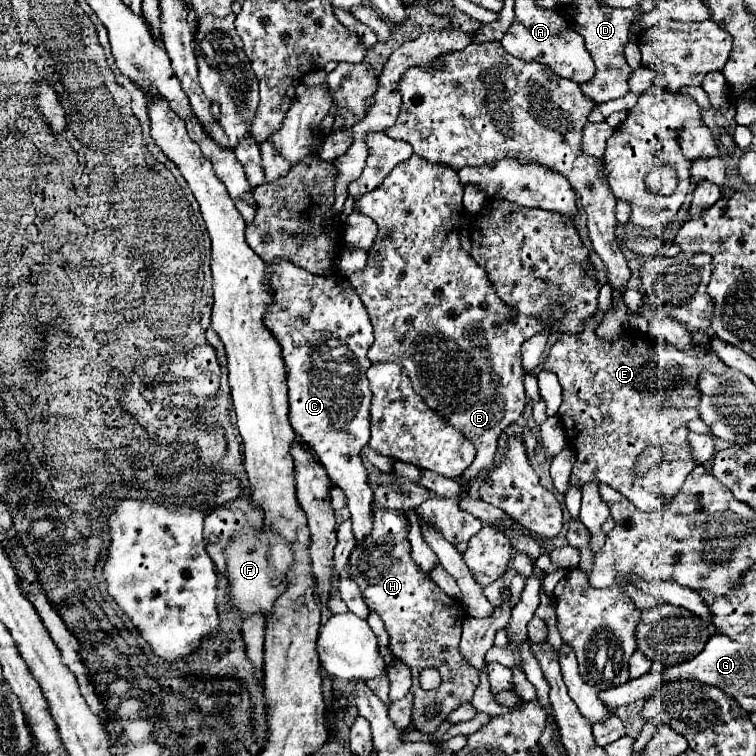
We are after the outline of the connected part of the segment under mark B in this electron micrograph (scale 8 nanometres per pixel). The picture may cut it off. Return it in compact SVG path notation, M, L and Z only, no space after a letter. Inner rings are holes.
M413 154L409 160L393 168L393 172L381 182L381 188L355 198L353 206L371 217L378 226L377 240L369 248L367 268L349 276L349 282L363 300L375 330L375 342L367 354L369 360L373 364L401 364L415 392L429 404L429 408L455 426L467 440L473 442L477 450L473 464L461 474L463 492L453 498L433 496L425 500L417 512L439 532L443 532L451 544L469 542L469 538L479 532L477 518L463 510L459 502L467 496L467 484L479 478L485 470L493 468L499 436L521 418L525 406L521 344L533 334L545 330L545 320L537 320L537 316L521 316L515 308L509 308L509 304L493 292L493 284L489 284L485 268L461 250L459 224L465 212L463 186L453 168L445 164L431 164Z

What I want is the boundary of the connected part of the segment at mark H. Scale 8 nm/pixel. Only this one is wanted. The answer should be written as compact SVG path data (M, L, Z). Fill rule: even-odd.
M377 510L373 512L373 532L357 542L357 546L353 548L351 556L349 556L349 562L347 562L347 574L349 578L359 586L367 606L371 610L375 610L383 622L385 622L385 628L389 632L389 648L393 652L395 658L399 658L401 662L405 662L409 668L411 668L411 674L413 674L413 694L415 694L415 704L413 704L413 722L417 726L419 732L423 734L431 734L435 732L447 718L447 714L457 708L459 704L463 702L471 702L471 696L475 692L475 688L479 686L479 672L467 664L467 660L461 656L457 644L459 644L459 638L461 638L461 624L465 620L465 610L463 606L449 598L435 582L431 582L429 578L425 578L419 568L415 566L415 562L411 560L411 542L407 538L409 534L409 518L405 512L397 512L397 510L381 510L381 514L377 516ZM425 668L437 668L439 674L441 674L441 684L439 688L435 690L423 690L419 686L419 674L425 670ZM431 704L439 704L439 712L437 716L427 716L427 708Z

